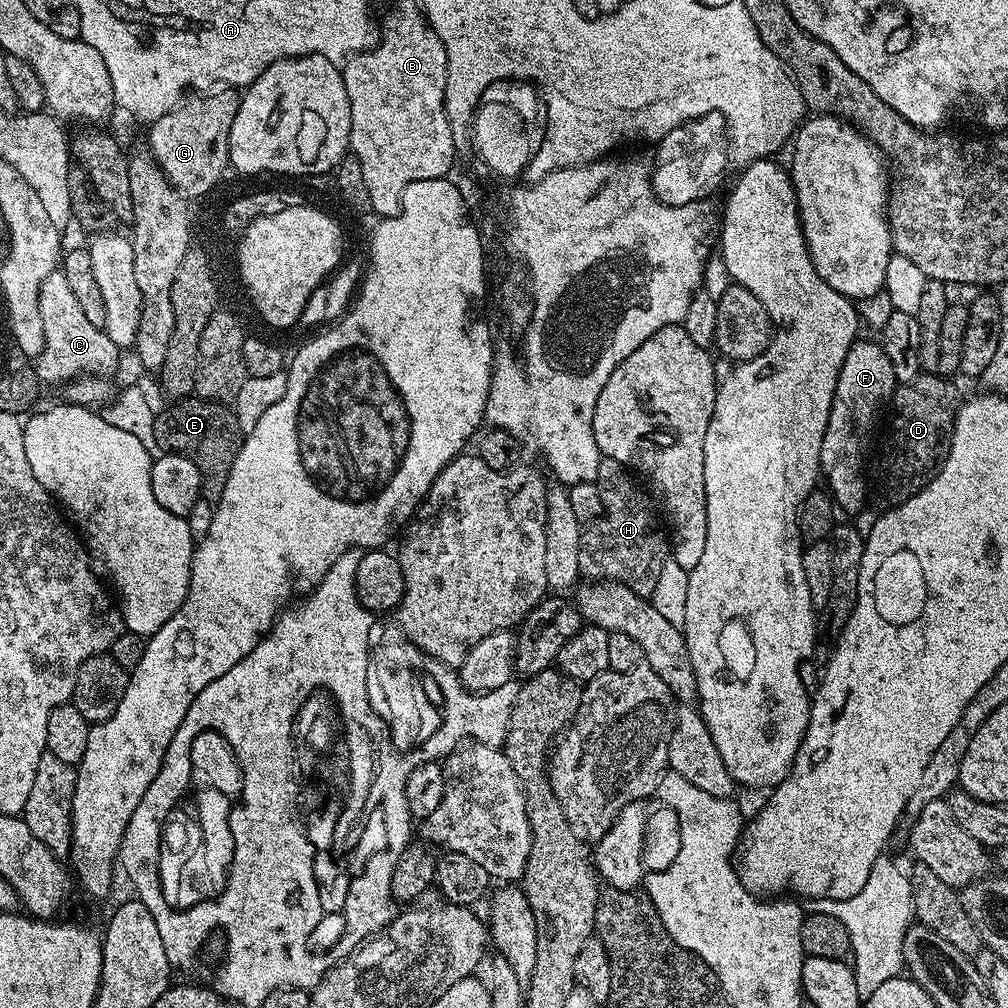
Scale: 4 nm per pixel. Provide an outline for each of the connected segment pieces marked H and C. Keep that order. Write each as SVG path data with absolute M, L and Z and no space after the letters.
M605 456L598 462L595 483L601 495L602 510L596 520L583 525L578 546L578 566L585 577L596 582L624 584L637 596L651 597L658 574L670 556L665 529L652 513L649 493L632 481L633 473Z
M57 268L43 280L39 290L39 314L42 315L44 336L44 349L34 362L39 381L54 384L74 377L77 379L85 372L104 374L117 364L120 349L103 329L94 326L83 313L63 269Z

